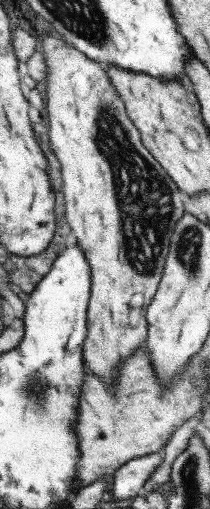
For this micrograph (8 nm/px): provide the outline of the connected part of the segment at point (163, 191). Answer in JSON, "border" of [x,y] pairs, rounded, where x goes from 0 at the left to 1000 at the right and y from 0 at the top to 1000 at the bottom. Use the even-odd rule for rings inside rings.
{"border":[[[210,65],[190,75],[176,75],[176,71],[162,71],[162,75],[171,98],[195,98],[214,124],[210,167],[219,169],[219,179],[210,179],[210,187],[219,187],[219,208],[210,208],[210,214],[219,214],[219,226],[229,228],[229,281],[286,322],[305,422],[314,438],[352,456],[352,466],[371,485],[381,485],[381,493],[390,493],[390,501],[400,501],[400,509],[410,509],[429,523],[424,589],[414,591],[410,605],[410,658],[390,684],[395,705],[438,733],[452,733],[519,762],[538,762],[548,721],[567,715],[567,709],[614,699],[648,682],[676,680],[695,666],[700,635],[690,611],[724,582],[738,578],[757,548],[767,546],[776,521],[805,489],[805,462],[819,458],[829,440],[881,415],[871,391],[890,383],[838,367],[800,350],[771,326],[676,287],[652,255],[619,242],[610,230],[600,230],[581,196],[562,191],[552,177],[514,155],[510,143],[495,139],[500,132],[443,116],[419,116],[419,110],[386,106],[381,100],[319,86],[305,75],[267,77],[267,73],[243,73],[229,65]]]}

